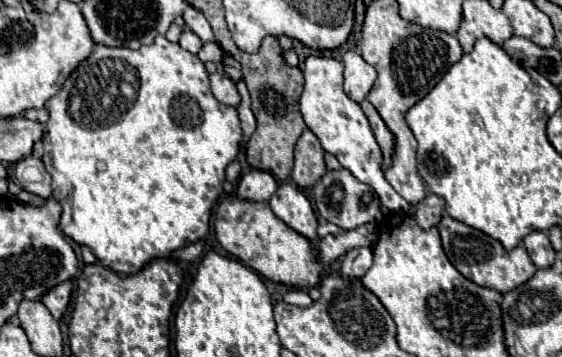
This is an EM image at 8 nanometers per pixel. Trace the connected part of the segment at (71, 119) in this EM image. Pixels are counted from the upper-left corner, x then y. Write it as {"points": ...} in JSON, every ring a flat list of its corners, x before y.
{"points":[[157,36,153,44,143,46,139,50,131,48,113,48,105,44,97,44,89,58,85,58,73,74,65,80,63,88,45,102,45,108,49,112,49,120,45,124,43,132,43,164,45,170,53,178,53,196,59,200,63,212,59,228,67,238,73,238,77,244,85,244,91,248,91,252,97,256,97,260,111,268,117,274,135,274,139,272,149,260,153,258,167,258,175,250,181,250,195,240,201,240,207,236,209,230,209,218,211,210,217,204,217,200,223,194,223,182,225,182,225,168,229,162,233,162,239,154,239,142,241,142,241,124,235,108,227,108,215,100,209,88,209,74,205,72,205,64,191,52,183,50,179,44,171,44,165,36]]}

